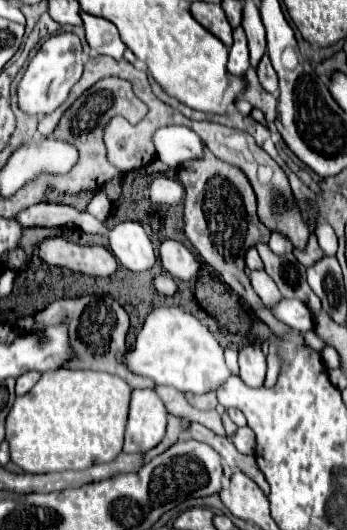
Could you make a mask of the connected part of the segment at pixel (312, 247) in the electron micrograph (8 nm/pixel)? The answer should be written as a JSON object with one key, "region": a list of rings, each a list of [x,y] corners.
{"region":[[[310,236],[310,238],[308,238],[306,248],[294,248],[294,256],[296,256],[304,266],[310,266],[316,258],[322,258],[322,256],[324,256],[324,252],[320,250],[320,246],[318,246],[316,238],[314,238],[314,236]]]}

